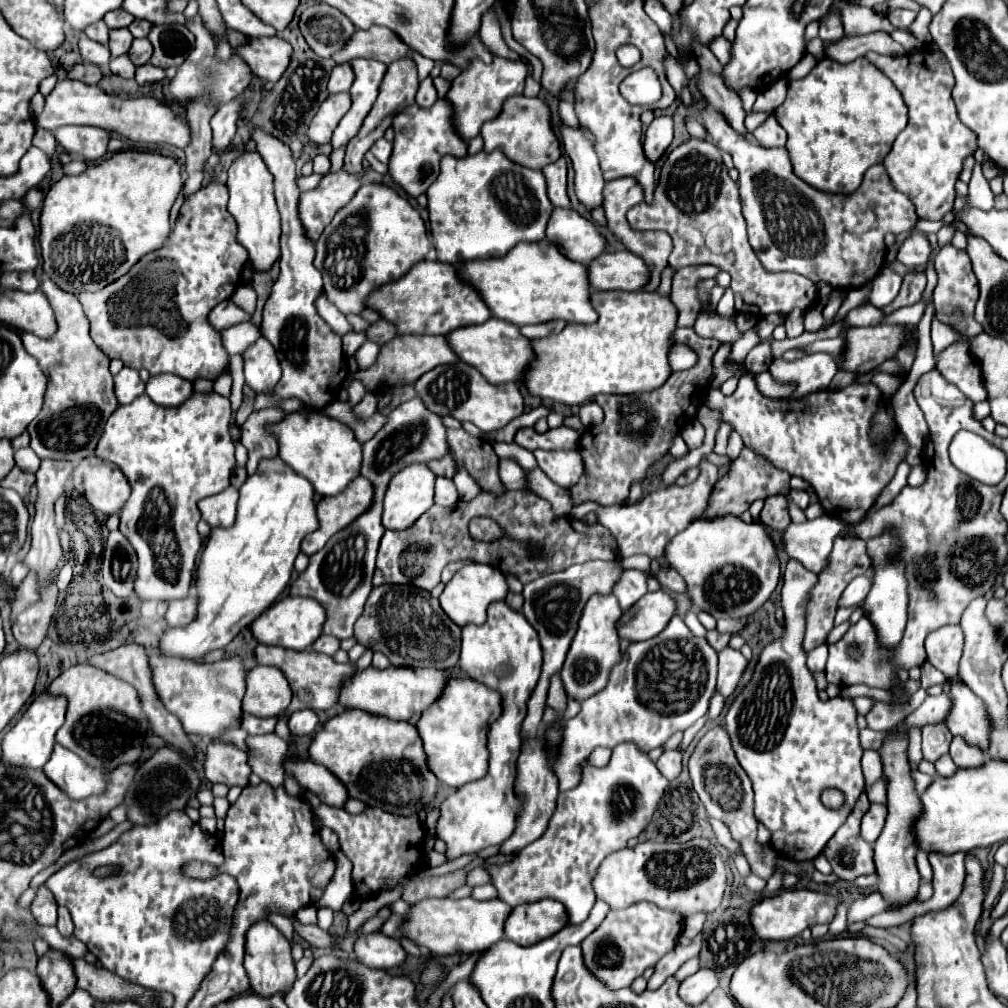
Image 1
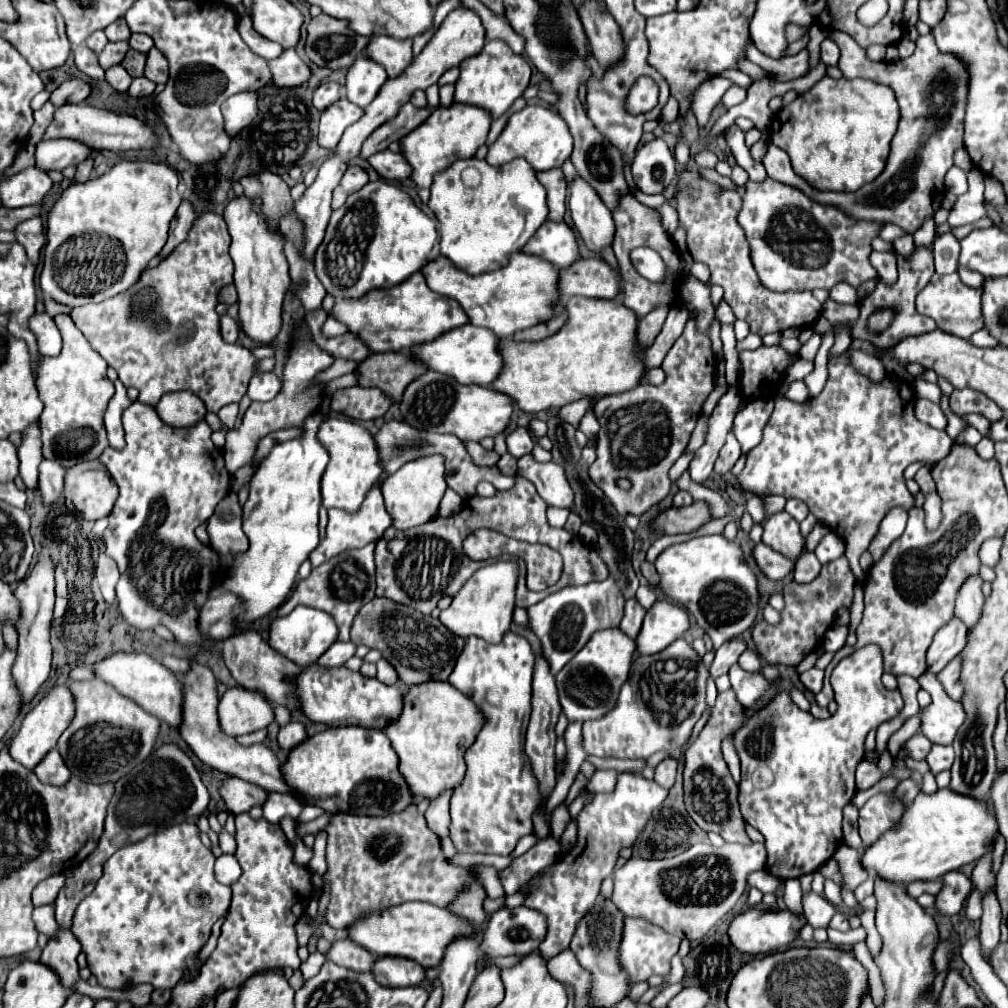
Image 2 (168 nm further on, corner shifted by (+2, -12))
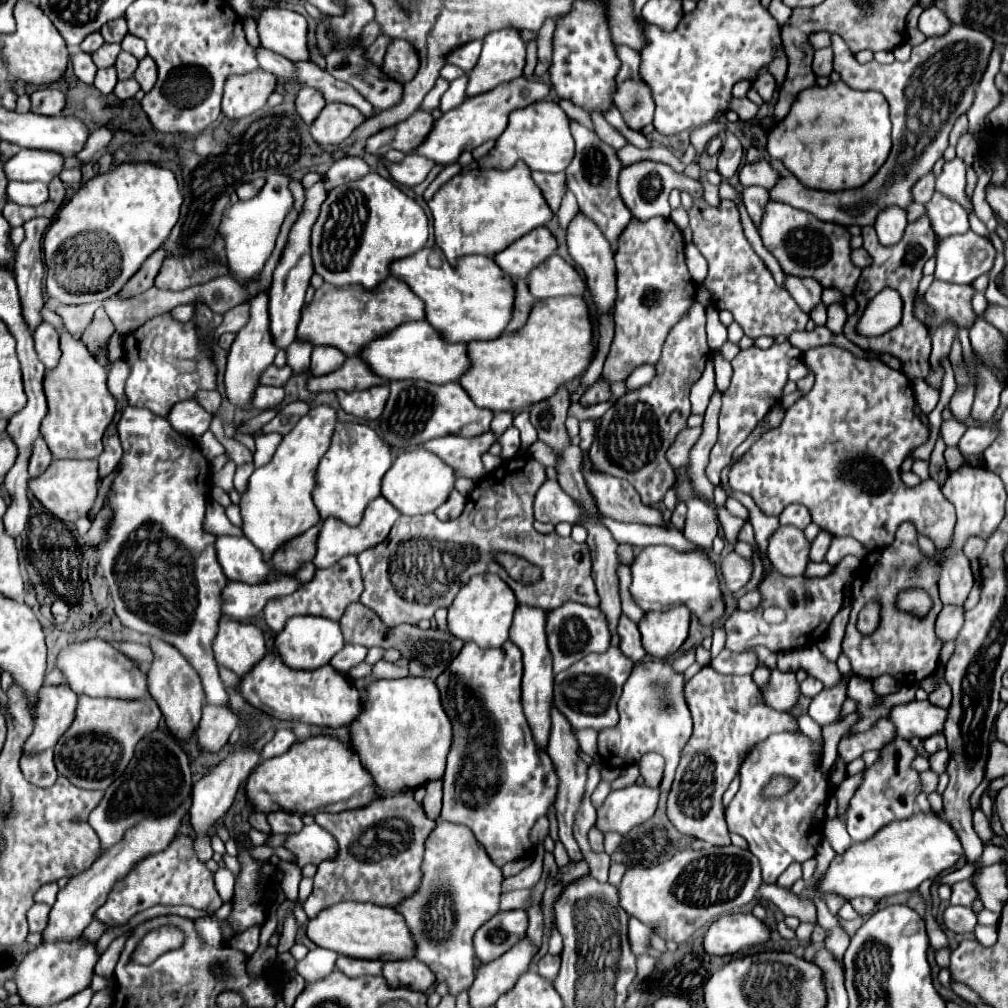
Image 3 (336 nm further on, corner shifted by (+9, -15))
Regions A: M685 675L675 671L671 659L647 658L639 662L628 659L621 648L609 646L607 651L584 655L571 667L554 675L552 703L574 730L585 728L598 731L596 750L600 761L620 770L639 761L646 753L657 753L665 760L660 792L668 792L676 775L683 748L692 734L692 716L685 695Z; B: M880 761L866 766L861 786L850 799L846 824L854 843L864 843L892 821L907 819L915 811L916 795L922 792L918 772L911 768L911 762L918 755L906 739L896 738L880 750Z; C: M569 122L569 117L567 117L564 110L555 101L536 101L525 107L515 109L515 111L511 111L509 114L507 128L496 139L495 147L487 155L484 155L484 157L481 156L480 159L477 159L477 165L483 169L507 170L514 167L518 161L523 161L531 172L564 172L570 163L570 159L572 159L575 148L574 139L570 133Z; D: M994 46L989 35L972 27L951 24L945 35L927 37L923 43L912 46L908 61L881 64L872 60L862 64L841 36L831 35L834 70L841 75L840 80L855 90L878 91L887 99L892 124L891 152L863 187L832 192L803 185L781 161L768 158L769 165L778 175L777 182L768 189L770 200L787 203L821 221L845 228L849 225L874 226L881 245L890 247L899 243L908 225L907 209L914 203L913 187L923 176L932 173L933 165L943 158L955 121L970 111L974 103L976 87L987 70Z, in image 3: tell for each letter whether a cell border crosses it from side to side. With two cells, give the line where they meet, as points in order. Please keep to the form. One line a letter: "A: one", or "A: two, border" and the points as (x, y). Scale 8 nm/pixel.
A: two, border (634, 662), (622, 684), (616, 704), (619, 716), (617, 722), (598, 732)
B: one
C: one
D: two, border (905, 212), (898, 206), (889, 206), (877, 217), (873, 223), (874, 225)

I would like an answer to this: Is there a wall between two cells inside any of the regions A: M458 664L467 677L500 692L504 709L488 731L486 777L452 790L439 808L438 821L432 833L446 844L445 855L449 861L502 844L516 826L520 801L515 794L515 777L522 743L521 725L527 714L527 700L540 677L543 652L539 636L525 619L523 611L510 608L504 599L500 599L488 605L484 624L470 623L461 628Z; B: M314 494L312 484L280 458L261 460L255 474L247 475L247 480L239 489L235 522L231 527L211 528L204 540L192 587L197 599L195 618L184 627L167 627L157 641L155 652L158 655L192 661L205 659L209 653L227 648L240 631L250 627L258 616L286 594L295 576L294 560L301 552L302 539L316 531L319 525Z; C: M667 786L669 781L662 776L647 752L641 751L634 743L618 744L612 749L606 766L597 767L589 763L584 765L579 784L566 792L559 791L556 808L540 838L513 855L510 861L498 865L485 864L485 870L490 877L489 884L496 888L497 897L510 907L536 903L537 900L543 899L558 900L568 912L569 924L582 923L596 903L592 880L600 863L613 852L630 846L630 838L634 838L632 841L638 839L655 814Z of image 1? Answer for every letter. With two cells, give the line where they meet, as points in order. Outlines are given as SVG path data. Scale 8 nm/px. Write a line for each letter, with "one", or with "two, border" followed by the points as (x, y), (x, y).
A: one
B: one
C: one

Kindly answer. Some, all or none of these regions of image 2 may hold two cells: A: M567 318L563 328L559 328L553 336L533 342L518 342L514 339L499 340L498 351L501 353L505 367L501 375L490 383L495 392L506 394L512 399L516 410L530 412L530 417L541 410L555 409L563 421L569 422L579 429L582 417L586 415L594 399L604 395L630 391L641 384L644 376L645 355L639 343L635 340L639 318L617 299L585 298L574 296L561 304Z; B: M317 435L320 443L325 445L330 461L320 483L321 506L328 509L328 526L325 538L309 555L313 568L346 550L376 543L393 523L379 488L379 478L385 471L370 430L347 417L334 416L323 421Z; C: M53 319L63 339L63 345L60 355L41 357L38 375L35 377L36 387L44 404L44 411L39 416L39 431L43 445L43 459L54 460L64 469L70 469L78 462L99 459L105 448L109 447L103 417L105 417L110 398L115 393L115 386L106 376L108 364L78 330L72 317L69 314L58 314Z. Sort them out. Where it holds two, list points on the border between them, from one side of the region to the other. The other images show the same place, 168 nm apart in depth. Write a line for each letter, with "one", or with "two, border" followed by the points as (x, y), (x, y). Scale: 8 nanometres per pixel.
A: two, border (594, 398), (585, 395), (566, 403), (556, 410)
B: two, border (378, 485), (374, 485), (366, 493), (365, 498), (354, 512), (335, 507), (328, 509)
C: one

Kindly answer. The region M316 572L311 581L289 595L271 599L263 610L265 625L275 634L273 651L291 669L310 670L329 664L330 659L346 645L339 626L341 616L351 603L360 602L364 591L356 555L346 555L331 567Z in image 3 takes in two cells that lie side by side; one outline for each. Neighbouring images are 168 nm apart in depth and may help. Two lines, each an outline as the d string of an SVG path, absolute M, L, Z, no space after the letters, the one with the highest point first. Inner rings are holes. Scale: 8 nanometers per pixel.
M346 555L331 567L316 572L311 581L296 588L296 591L291 592L289 595L276 597L276 599L271 599L266 603L263 618L265 625L275 635L281 632L287 619L293 618L295 615L316 615L339 622L347 606L351 605L351 603L360 602L361 594L364 591L364 581L358 556Z
M295 615L287 619L281 632L274 635L273 642L273 651L278 653L287 667L306 670L328 665L330 659L346 645L339 622L316 615Z

